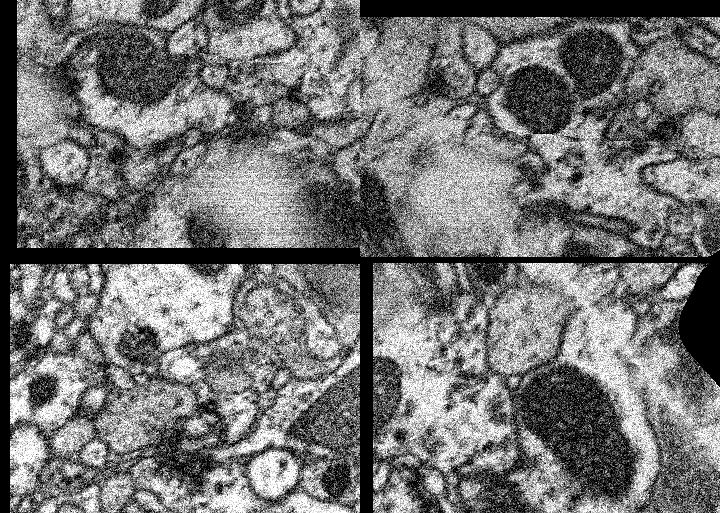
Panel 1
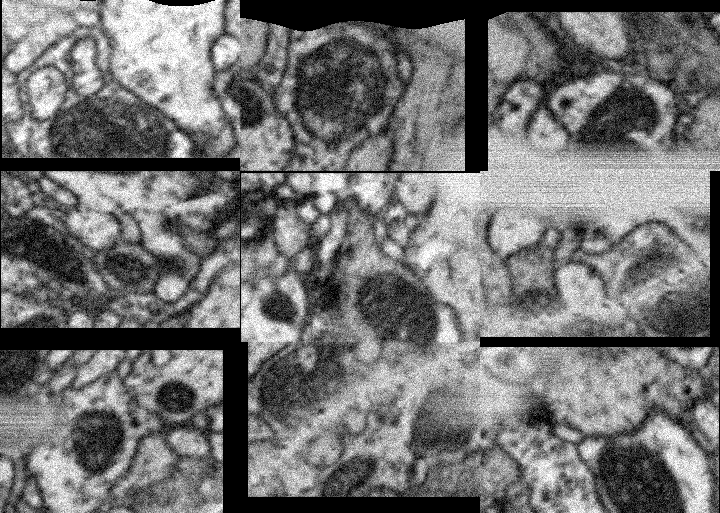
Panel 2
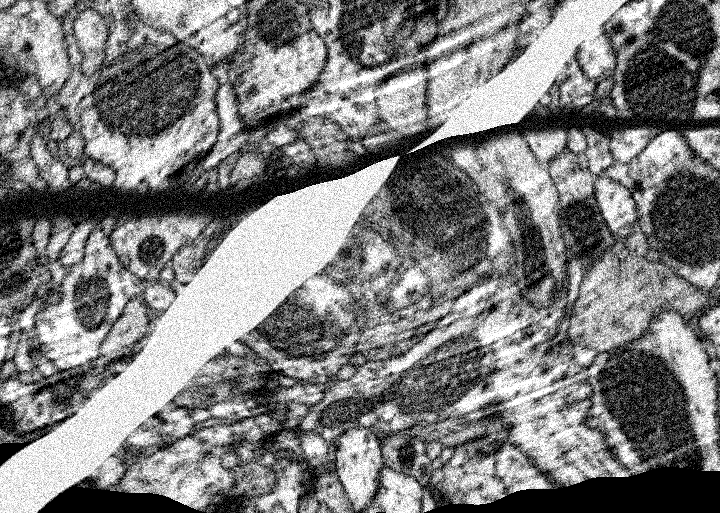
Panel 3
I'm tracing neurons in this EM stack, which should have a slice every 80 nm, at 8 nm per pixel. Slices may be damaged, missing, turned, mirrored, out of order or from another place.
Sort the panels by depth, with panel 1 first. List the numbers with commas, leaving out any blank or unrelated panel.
1, 3, 2

